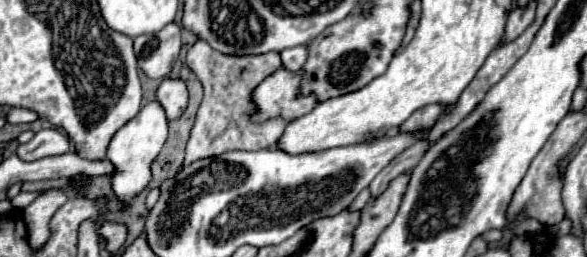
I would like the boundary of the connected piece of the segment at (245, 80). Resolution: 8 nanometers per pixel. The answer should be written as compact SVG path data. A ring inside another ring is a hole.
M196 40L194 46L190 46L188 50L188 66L202 82L204 100L196 114L194 128L186 144L186 158L180 168L190 166L194 160L200 158L220 156L228 150L264 150L276 144L286 128L286 122L282 118L276 118L264 124L254 124L250 122L248 114L254 110L254 104L250 102L252 88L256 88L268 74L282 66L278 52L268 52L260 56L228 56L210 48L208 42Z

